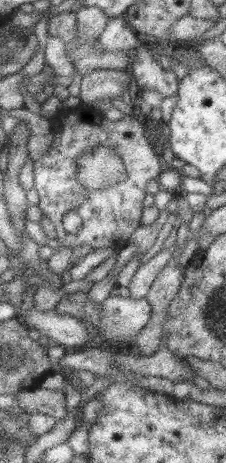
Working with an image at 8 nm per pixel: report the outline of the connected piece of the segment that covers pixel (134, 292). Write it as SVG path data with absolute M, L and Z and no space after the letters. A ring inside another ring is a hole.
M174 244L168 249L161 250L148 263L144 263L139 267L128 287L131 291L130 298L140 299L146 297L150 286L152 286L158 274L171 260L176 249L177 245Z

